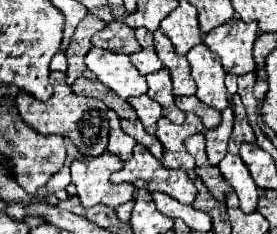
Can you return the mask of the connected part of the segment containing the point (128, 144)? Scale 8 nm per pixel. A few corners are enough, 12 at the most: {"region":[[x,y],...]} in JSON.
{"region":[[120,117],[110,119],[106,149],[126,163],[136,141],[122,131]]}

